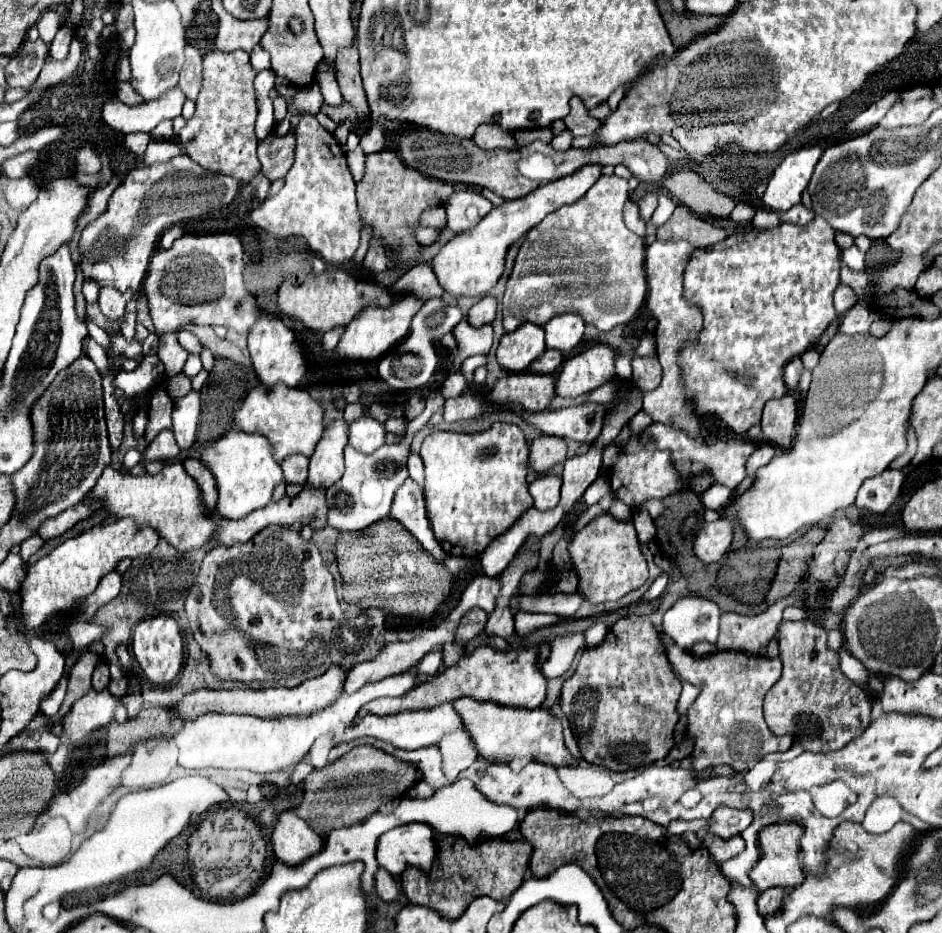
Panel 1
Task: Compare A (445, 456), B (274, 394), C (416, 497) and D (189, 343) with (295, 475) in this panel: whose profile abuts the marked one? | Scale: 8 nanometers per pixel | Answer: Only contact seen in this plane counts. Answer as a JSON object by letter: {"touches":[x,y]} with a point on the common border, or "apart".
{"A":"apart","B":{"touches":[295,453]},"C":"apart","D":"apart"}

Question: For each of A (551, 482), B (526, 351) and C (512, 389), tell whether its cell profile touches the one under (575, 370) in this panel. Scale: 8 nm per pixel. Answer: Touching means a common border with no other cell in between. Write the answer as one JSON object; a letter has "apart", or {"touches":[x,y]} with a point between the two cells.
{"A":"apart","B":"apart","C":{"touches":[555,385]}}

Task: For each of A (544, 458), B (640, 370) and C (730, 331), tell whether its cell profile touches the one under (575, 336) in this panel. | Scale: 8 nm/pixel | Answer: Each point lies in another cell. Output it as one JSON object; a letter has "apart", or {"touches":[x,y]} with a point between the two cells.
{"A":"apart","B":"apart","C":"apart"}

